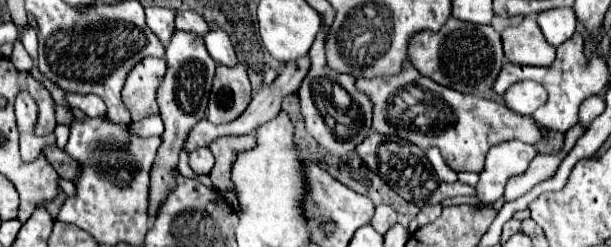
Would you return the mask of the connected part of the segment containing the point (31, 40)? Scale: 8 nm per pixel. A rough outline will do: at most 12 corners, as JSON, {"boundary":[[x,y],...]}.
{"boundary":[[35,29],[23,33],[21,41],[29,57],[37,61],[37,33]]}

